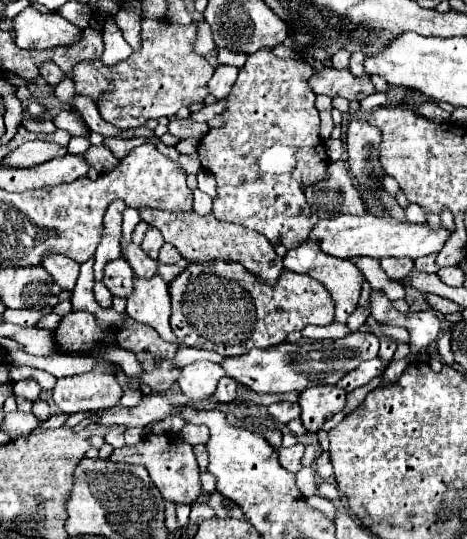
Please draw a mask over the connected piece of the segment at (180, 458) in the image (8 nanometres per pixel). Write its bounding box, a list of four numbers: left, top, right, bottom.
[111,433,201,503]

